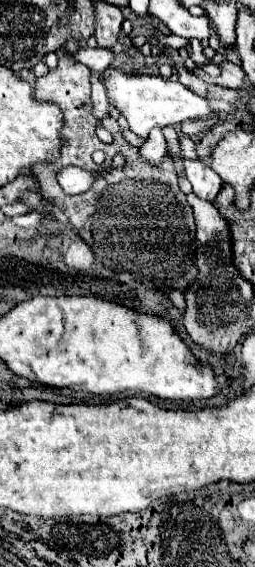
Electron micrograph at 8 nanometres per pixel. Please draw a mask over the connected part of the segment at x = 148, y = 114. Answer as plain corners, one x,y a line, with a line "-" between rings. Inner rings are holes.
107,67
101,77
107,89
109,101
127,119
129,129
141,139
147,139
153,127
175,125
187,119
201,119
209,115
207,99
201,99
199,95
195,95
189,87
185,87
177,79
163,79
155,75
135,75
115,67

